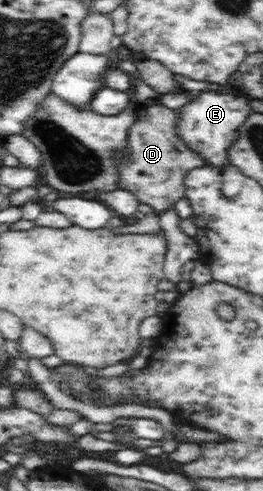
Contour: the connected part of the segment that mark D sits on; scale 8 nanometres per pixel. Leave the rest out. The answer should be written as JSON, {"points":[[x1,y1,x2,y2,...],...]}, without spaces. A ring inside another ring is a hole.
{"points":[[162,104,148,106,142,114,138,114,133,126,130,126,126,149,118,151,113,156,114,170,118,175,117,188,132,192,141,203,152,206,157,215,174,209,176,202,183,197,185,176,188,175,188,172,207,164,207,161,203,160,202,153,192,150,191,146,184,142,184,138,180,138,179,122,180,113,178,110,170,110]]}

